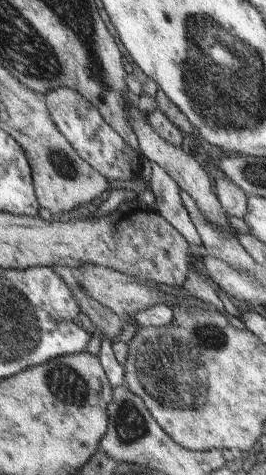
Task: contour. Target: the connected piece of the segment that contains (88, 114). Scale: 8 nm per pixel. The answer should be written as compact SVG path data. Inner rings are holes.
M67 86L50 89L44 93L45 105L51 119L63 137L70 142L77 156L89 163L89 166L98 169L99 173L108 180L130 180L139 177L142 168L142 157L139 157L122 139L109 127L98 111L77 92Z

